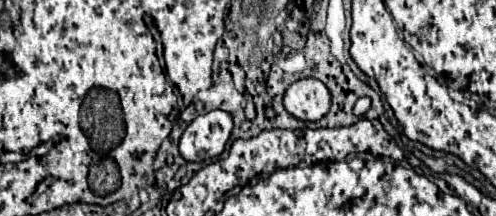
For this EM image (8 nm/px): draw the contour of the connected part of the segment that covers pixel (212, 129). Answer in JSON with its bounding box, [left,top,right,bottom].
[180,110,232,162]

